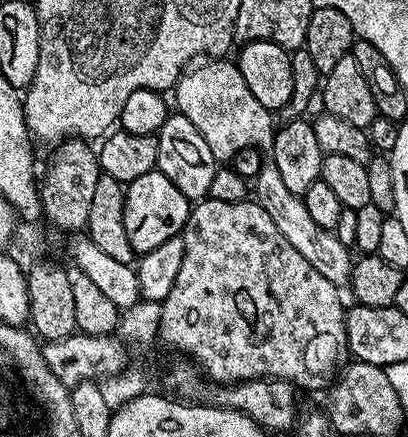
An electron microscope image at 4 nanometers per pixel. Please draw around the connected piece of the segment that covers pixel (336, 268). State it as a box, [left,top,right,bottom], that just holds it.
[254,162,353,286]

